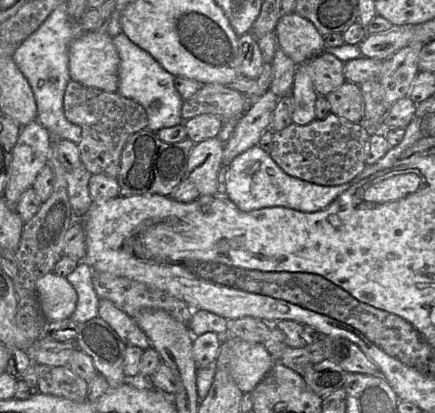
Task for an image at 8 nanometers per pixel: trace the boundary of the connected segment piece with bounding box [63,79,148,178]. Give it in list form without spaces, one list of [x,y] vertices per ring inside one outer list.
[[[71,79],[65,88],[63,107],[67,120],[82,129],[78,149],[85,168],[92,175],[117,178],[125,143],[131,135],[147,128],[148,118],[143,106],[118,92],[107,92]]]

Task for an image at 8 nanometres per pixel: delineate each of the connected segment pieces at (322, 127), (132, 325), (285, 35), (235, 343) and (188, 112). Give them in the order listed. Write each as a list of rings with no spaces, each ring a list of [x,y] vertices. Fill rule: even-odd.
[[[332,112],[324,119],[316,119],[307,125],[290,124],[273,133],[271,158],[288,175],[311,183],[324,186],[336,186],[349,182],[366,166],[366,154],[371,130],[363,123],[352,123]]]
[[[100,299],[98,316],[114,329],[126,345],[139,347],[143,351],[151,347],[149,339],[135,319],[117,308],[110,300]]]
[[[295,12],[282,16],[274,33],[278,48],[296,65],[305,64],[326,47],[324,37],[313,23]]]
[[[232,339],[230,373],[242,393],[251,393],[275,362],[263,344]]]
[[[218,83],[204,84],[190,99],[184,100],[181,110],[182,120],[186,121],[201,114],[218,116],[223,125],[236,123],[249,107],[249,98]]]

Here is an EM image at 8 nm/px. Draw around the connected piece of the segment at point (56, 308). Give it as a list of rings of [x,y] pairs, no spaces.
[[[53,272],[36,282],[40,309],[47,322],[70,318],[77,303],[77,292],[66,277]]]

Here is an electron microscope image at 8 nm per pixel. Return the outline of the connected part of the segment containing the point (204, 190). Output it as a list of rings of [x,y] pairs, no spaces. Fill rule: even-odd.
[[[221,137],[196,143],[189,155],[186,177],[198,188],[201,196],[217,194],[217,176],[223,165],[225,142]]]

